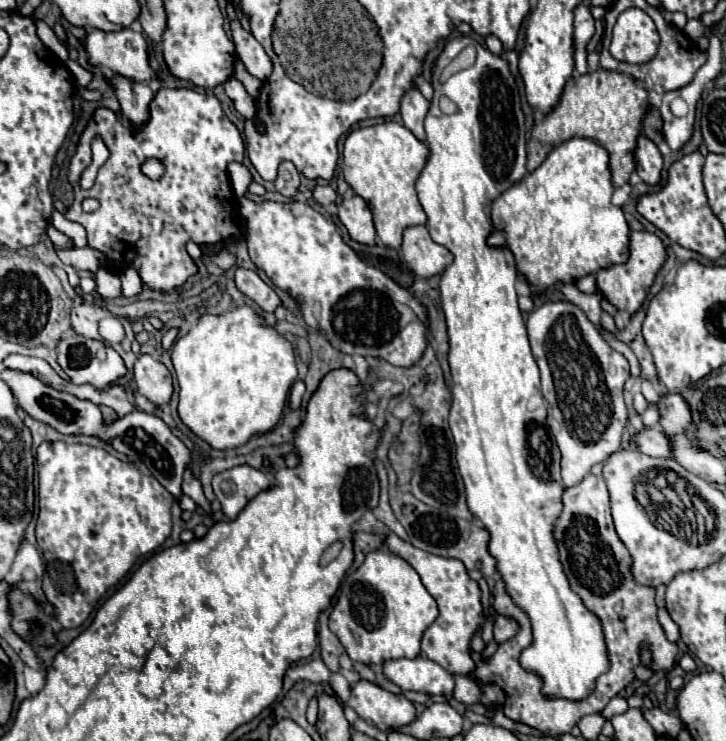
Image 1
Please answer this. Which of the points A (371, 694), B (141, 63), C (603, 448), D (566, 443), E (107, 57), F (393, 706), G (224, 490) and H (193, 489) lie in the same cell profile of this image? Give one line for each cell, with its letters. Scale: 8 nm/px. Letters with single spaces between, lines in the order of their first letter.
A F
B E
C D
G
H

